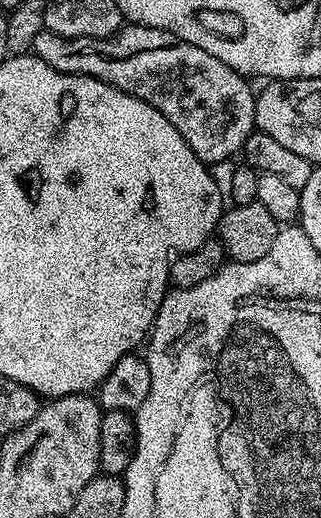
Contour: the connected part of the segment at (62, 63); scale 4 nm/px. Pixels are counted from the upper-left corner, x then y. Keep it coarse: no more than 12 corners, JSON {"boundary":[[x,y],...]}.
{"boundary":[[44,30],[34,56],[149,102],[208,166],[256,131],[248,77],[165,30]]}

